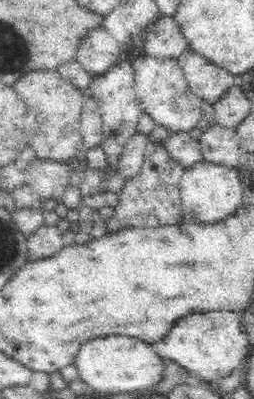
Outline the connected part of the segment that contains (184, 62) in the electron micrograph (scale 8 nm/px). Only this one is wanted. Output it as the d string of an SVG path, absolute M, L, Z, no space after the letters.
M189 49L176 60L183 69L191 95L202 101L204 99L212 107L237 83L237 77L230 72L211 64Z

